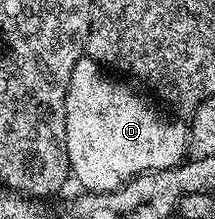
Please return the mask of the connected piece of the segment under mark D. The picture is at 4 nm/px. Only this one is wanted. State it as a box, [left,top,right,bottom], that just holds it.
[65,59,189,192]

